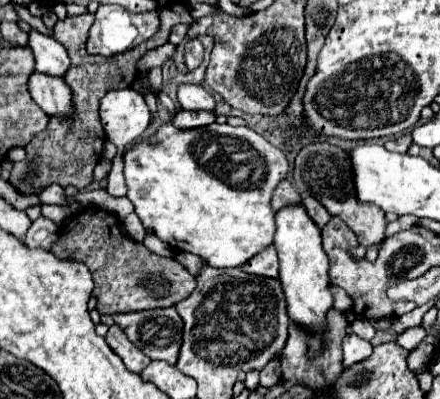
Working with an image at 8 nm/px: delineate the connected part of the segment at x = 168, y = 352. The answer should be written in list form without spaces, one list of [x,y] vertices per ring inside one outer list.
[[[174,307],[150,309],[150,311],[132,311],[114,315],[114,323],[126,333],[126,337],[150,359],[162,359],[170,365],[176,363],[178,351],[182,345],[182,319]]]

